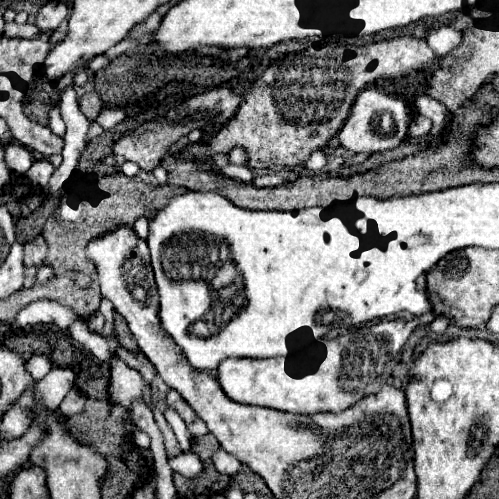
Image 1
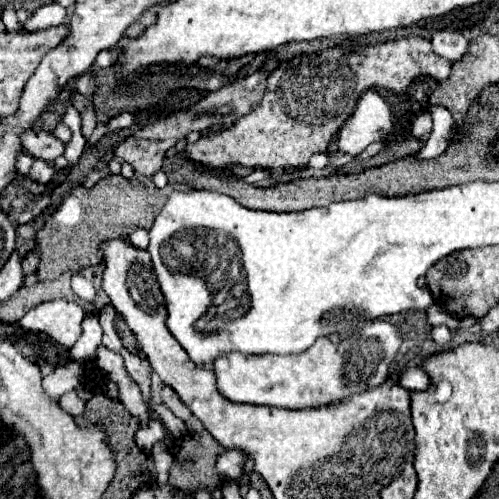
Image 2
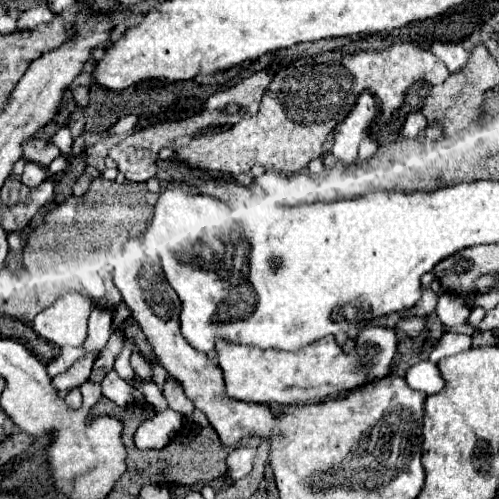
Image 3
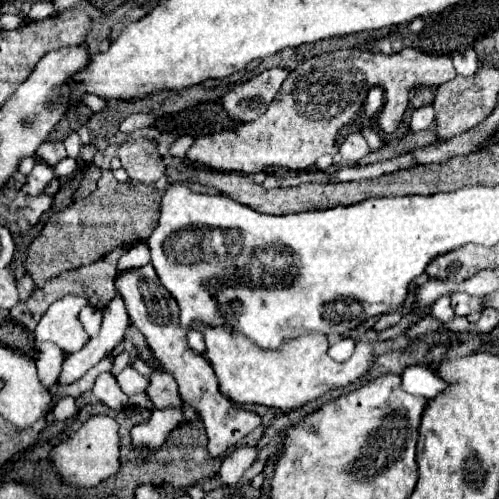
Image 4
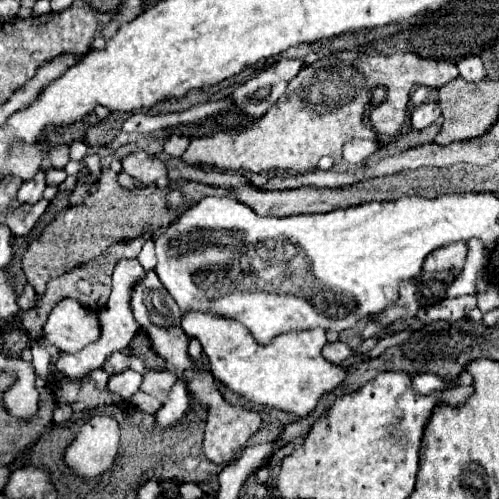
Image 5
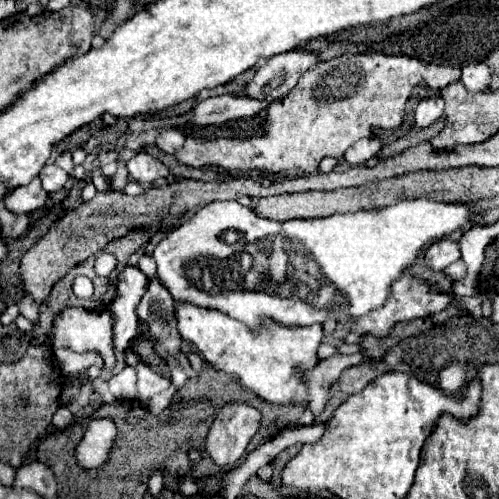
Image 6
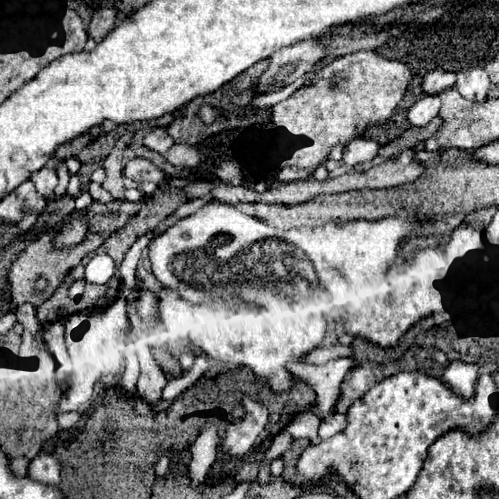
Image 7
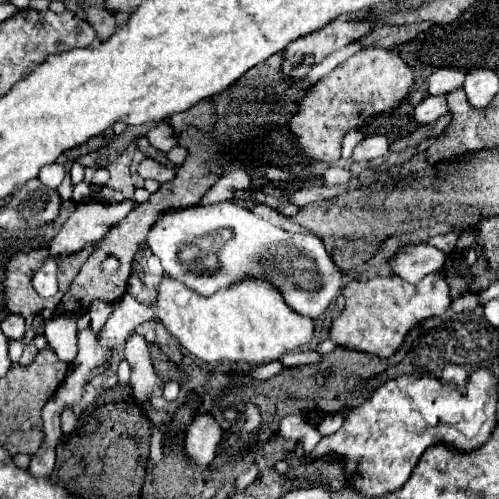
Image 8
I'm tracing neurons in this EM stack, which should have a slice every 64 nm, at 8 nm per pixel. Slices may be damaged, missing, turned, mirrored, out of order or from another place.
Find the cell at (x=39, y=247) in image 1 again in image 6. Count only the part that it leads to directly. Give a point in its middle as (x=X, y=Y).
(x=29, y=309)

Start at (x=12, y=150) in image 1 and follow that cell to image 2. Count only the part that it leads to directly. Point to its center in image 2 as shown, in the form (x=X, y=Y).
(x=24, y=162)

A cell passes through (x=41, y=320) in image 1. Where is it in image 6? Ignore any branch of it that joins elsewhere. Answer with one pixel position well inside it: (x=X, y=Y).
(x=81, y=330)

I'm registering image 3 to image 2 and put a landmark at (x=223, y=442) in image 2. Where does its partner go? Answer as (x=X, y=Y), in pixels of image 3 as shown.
(x=230, y=440)

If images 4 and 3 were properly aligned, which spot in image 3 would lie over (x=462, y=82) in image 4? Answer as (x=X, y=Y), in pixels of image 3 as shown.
(x=455, y=84)

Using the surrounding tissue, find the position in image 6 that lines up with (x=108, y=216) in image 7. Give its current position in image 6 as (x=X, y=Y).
(x=115, y=214)

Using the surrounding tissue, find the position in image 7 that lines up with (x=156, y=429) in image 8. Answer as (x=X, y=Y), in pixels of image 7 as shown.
(x=163, y=427)

